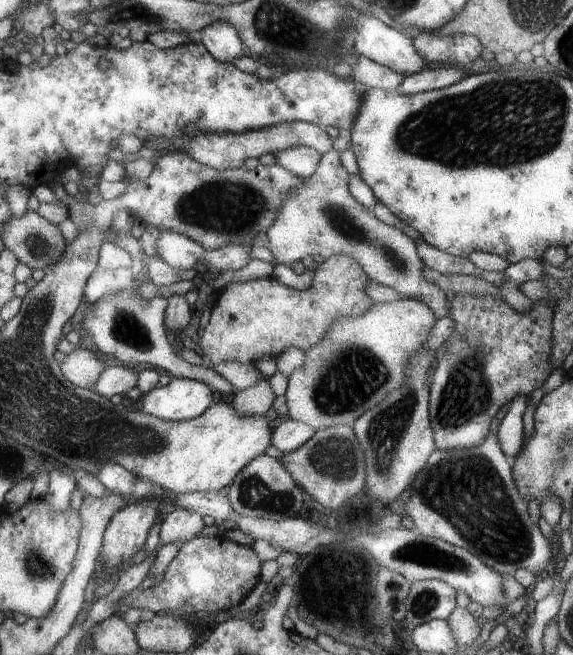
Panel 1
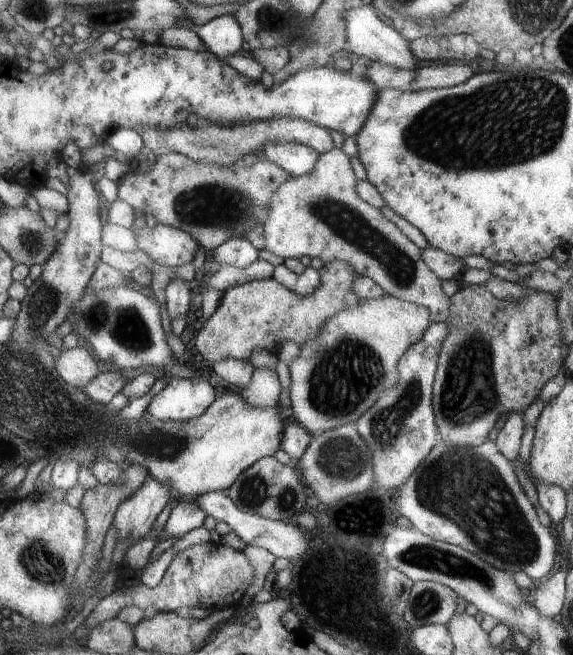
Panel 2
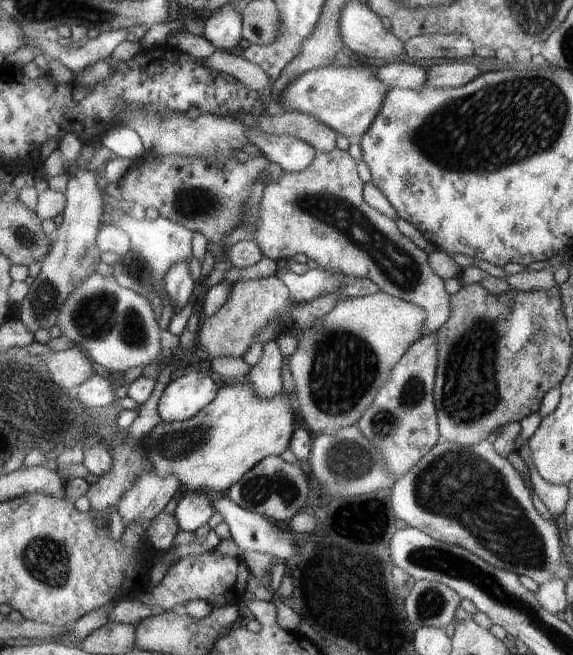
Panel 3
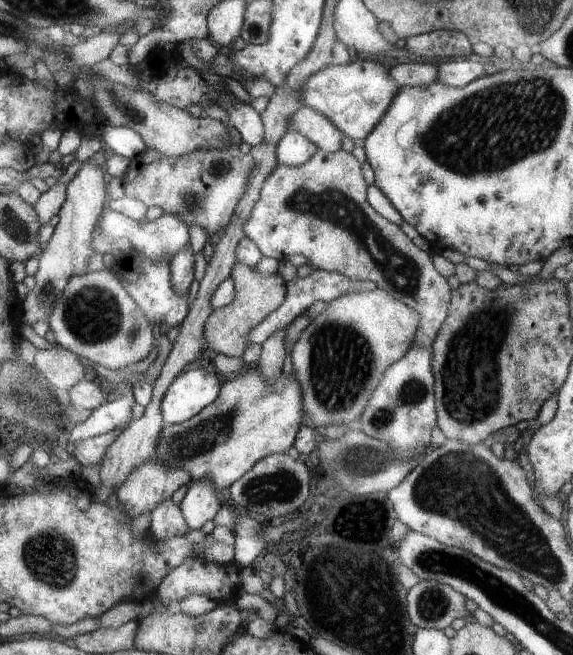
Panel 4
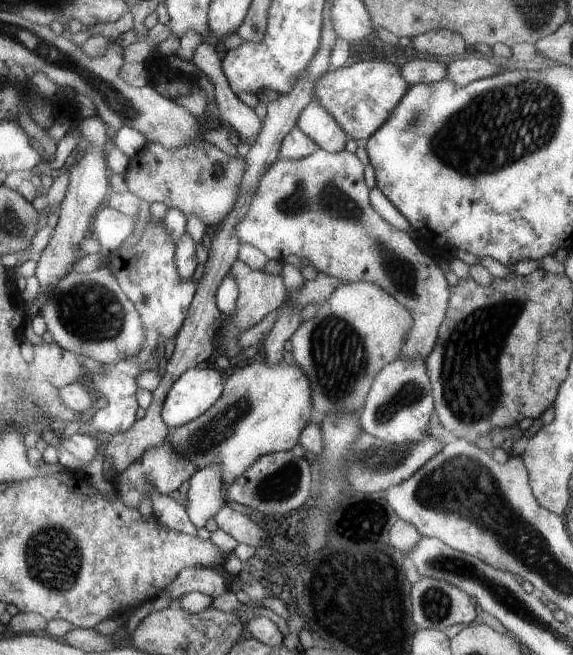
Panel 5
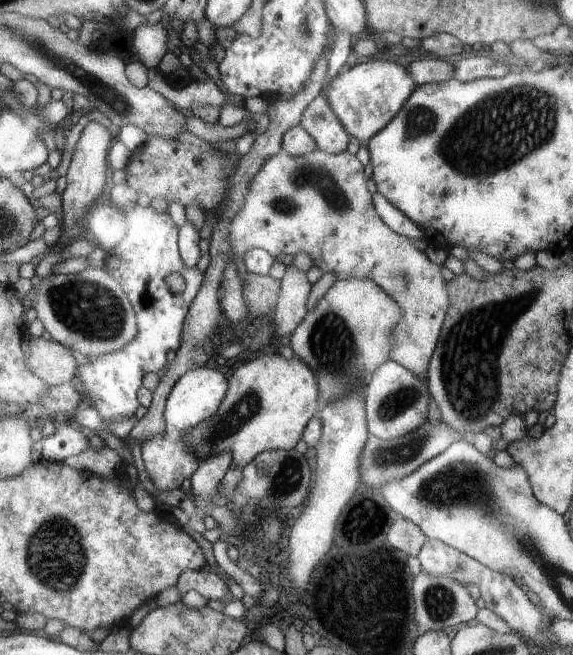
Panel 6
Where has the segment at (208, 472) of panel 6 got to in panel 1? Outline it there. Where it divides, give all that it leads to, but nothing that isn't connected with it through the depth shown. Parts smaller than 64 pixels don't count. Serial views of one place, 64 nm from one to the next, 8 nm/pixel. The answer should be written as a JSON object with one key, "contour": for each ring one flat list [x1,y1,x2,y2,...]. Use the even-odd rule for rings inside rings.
{"contour":[[174,507,162,516,158,533,158,544,187,542,203,529,203,518,198,512]]}

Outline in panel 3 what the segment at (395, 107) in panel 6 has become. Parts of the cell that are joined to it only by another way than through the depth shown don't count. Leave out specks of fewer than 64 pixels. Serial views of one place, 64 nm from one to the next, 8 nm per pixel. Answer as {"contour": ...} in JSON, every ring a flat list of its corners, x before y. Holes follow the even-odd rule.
{"contour":[[352,62,348,67,331,64,303,72,297,80,283,88,279,96,279,106,282,111,314,116,315,120,334,128,341,136,349,140,359,140,374,122,388,90,387,85,378,79,375,70,376,67,372,65,357,66]]}

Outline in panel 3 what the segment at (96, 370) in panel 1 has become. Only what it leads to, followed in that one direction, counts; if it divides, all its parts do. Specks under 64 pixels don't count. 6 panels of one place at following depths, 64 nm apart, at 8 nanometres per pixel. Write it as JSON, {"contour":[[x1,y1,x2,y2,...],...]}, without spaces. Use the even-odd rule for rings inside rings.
{"contour":[[80,347,43,353,42,356,53,374,53,380,68,391,87,382,95,374,91,366,93,361]]}

